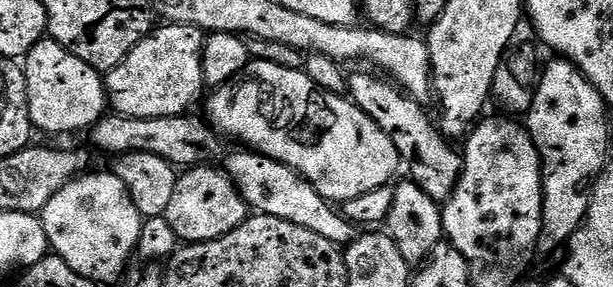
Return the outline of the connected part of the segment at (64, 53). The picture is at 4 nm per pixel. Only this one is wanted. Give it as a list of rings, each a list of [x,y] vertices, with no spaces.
[[[50,37],[39,40],[33,49],[25,56],[25,74],[27,76],[27,100],[31,125],[36,132],[44,131],[47,135],[67,135],[70,131],[83,131],[95,126],[98,119],[102,119],[108,110],[107,89],[105,79],[100,72],[95,71],[81,57],[69,53],[60,43]]]

